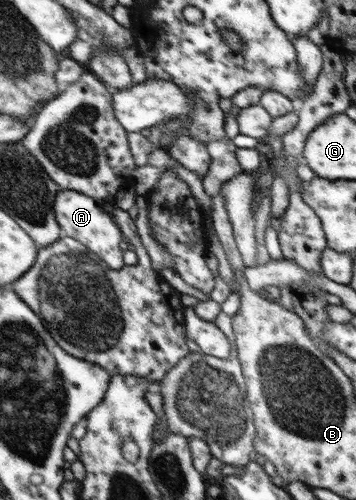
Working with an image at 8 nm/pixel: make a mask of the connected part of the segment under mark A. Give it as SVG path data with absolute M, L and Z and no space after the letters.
M63 190L56 197L54 214L63 234L79 241L87 249L96 253L111 269L121 269L124 266L123 250L119 248L122 232L113 216L103 210L103 205L84 193Z

